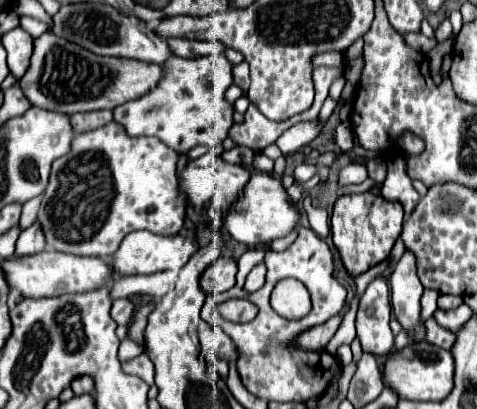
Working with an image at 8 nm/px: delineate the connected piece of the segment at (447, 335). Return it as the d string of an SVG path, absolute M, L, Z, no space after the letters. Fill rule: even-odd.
M434 317L426 321L426 341L432 345L438 345L442 349L452 349L454 347L454 337L456 333L450 333L450 329L442 329Z

